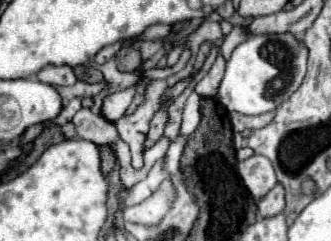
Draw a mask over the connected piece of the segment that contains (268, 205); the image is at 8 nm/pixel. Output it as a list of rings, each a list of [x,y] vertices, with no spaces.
[[[280,183],[274,185],[274,189],[270,189],[270,193],[266,193],[260,201],[258,201],[258,213],[262,217],[272,217],[278,215],[284,209],[284,195],[286,191],[282,189]]]

